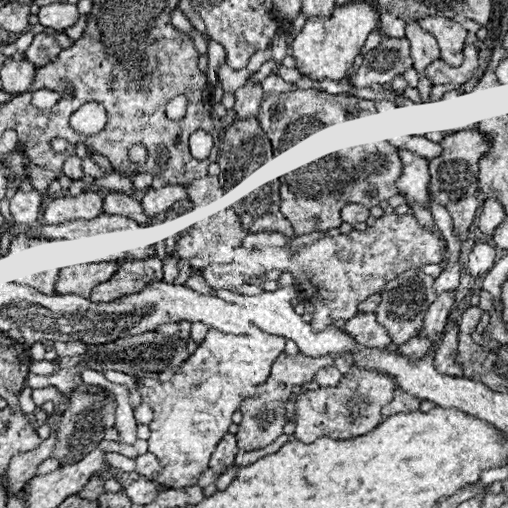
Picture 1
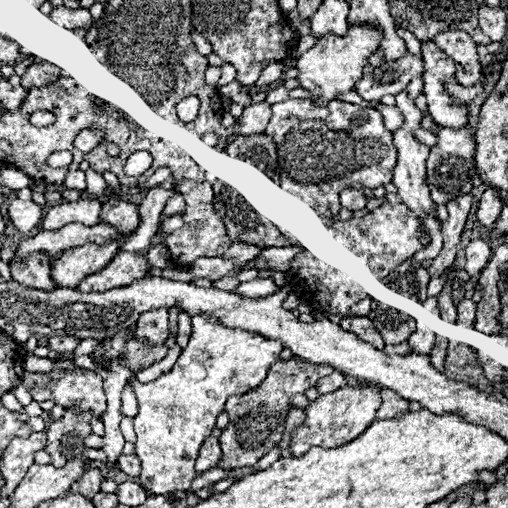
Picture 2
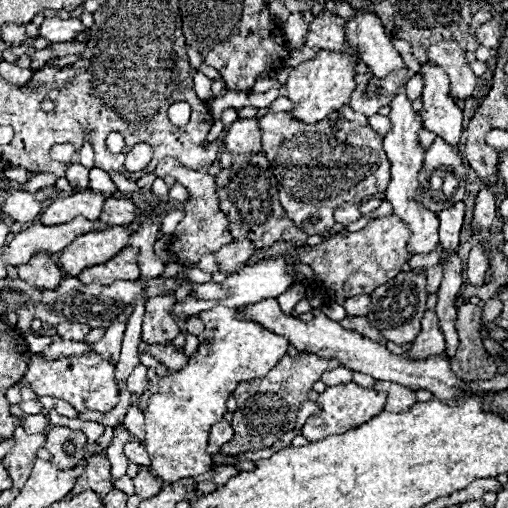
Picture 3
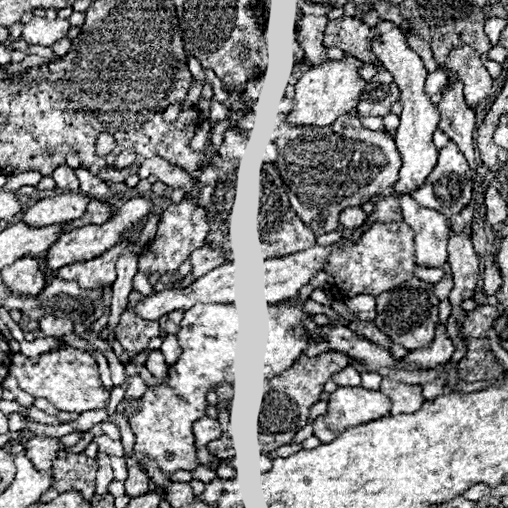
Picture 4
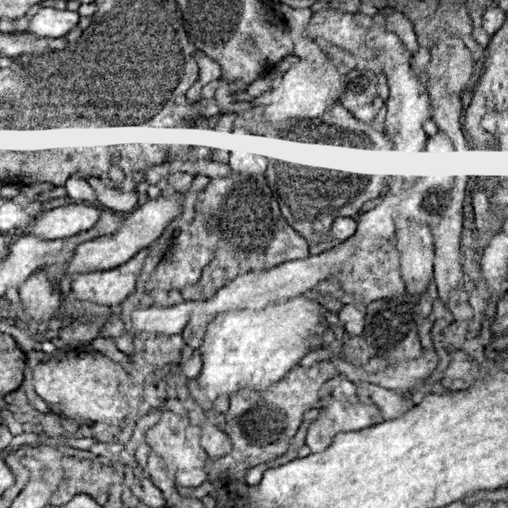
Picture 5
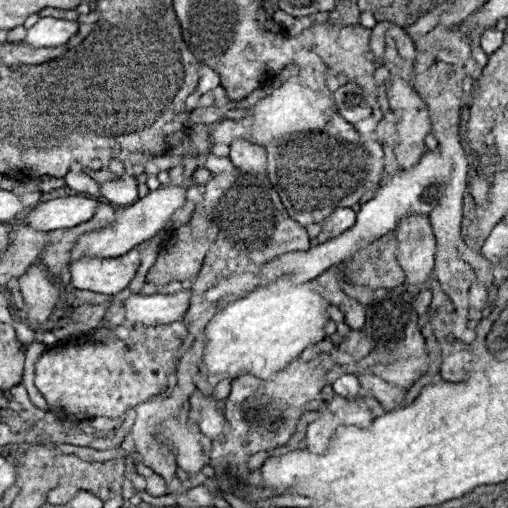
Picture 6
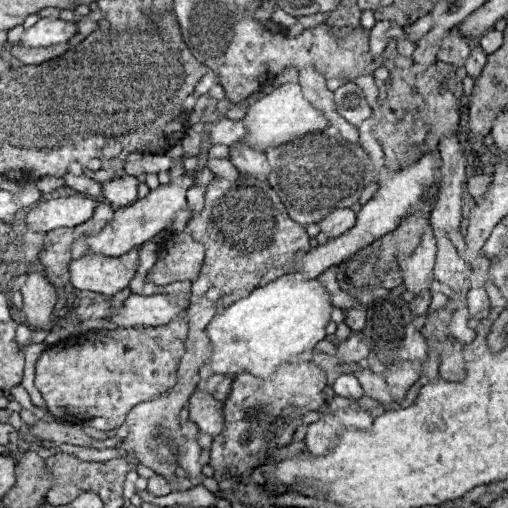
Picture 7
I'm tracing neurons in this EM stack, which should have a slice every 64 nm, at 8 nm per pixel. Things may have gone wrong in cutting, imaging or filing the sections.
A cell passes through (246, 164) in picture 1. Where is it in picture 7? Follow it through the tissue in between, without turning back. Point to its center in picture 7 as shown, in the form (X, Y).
(246, 230)

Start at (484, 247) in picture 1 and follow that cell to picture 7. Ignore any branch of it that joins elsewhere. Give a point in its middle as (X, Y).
(477, 300)

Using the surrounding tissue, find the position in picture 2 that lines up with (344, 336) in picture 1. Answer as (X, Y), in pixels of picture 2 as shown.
(343, 337)

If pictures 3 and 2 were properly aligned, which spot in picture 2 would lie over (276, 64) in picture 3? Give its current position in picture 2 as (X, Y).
(284, 53)

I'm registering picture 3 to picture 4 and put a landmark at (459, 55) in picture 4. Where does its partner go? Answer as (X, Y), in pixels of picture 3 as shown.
(441, 54)

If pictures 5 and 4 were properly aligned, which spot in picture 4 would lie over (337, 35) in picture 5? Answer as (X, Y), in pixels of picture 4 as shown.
(353, 46)

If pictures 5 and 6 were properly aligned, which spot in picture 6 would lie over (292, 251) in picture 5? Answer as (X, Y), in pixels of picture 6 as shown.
(292, 242)

